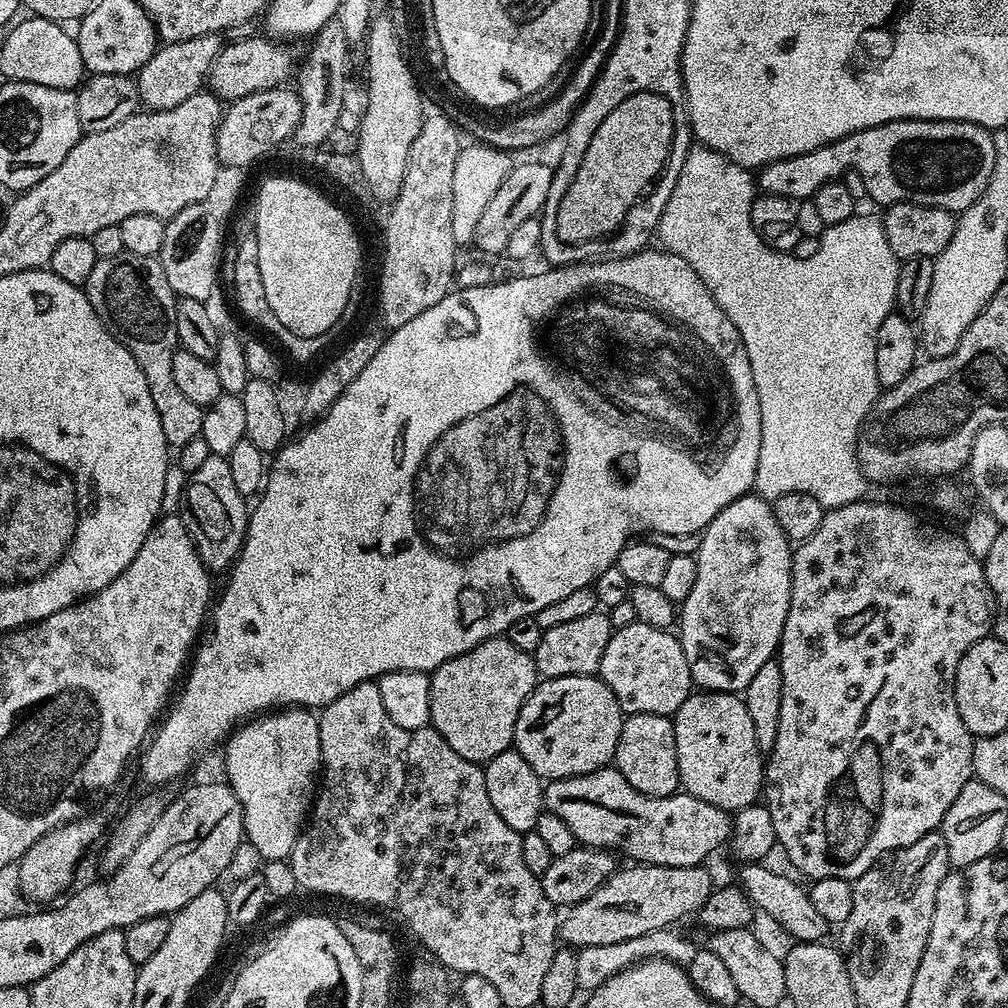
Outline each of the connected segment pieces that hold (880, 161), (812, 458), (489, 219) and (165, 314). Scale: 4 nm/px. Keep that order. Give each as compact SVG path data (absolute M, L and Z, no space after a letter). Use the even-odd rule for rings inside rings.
M895 120L894 122L886 122L879 124L873 128L866 130L858 130L854 134L850 134L841 140L835 140L832 144L824 145L822 149L824 155L824 168L828 174L844 174L847 168L853 168L860 175L860 180L864 183L864 188L868 191L868 196L876 204L887 206L889 204L925 204L926 206L934 206L935 208L945 208L947 212L959 214L967 210L975 200L982 194L982 190L986 190L986 182L990 182L990 170L994 170L994 142L992 141L992 132L987 128L971 124L970 122L962 122L961 120Z
M695 146L684 156L680 164L680 173L668 192L668 201L660 212L660 240L665 249L678 258L686 258L688 265L702 278L703 288L710 290L714 302L722 306L726 318L734 322L740 331L742 342L746 346L746 354L750 358L750 370L754 374L754 386L758 386L758 406L762 406L762 450L758 450L758 470L756 471L755 495L763 496L771 502L782 494L791 492L805 492L810 498L818 498L818 502L825 506L837 504L853 504L865 499L866 481L856 453L856 439L864 420L871 414L876 399L880 397L881 386L878 382L878 366L874 366L874 346L878 338L878 326L886 322L886 318L896 308L896 291L898 290L898 274L901 261L896 259L894 250L890 250L890 242L886 242L886 230L883 219L877 216L863 216L857 214L846 218L846 222L827 225L824 235L820 237L818 254L814 258L798 258L787 252L775 252L770 246L758 238L758 230L754 230L754 222L750 222L752 202L758 195L758 184L753 173L742 165L734 163L723 156L715 148Z
M532 160L529 164L517 163L509 172L507 178L494 190L494 198L482 210L482 218L478 218L478 230L476 231L475 247L480 247L489 254L507 253L510 234L514 234L517 226L522 222L539 217L546 198L550 194L550 182L552 181L553 165L539 164Z
M122 251L114 258L97 259L90 278L82 287L101 322L130 354L134 354L134 362L142 366L146 386L150 386L150 398L154 398L154 410L158 410L158 422L162 422L162 434L166 434L166 442L178 450L200 434L204 408L190 402L174 383L174 354L178 350L174 310L178 297L170 282L166 282L166 270L162 270L155 256Z

